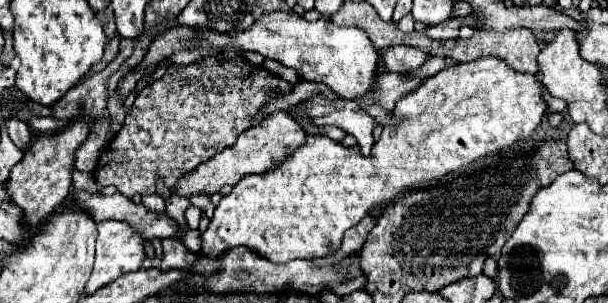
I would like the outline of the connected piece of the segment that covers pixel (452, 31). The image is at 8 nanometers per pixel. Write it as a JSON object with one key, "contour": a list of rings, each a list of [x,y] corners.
{"contour":[[[463,18],[445,20],[445,24],[437,24],[437,26],[425,28],[425,34],[435,38],[435,40],[453,40],[453,38],[459,38],[461,24],[463,24]]]}

